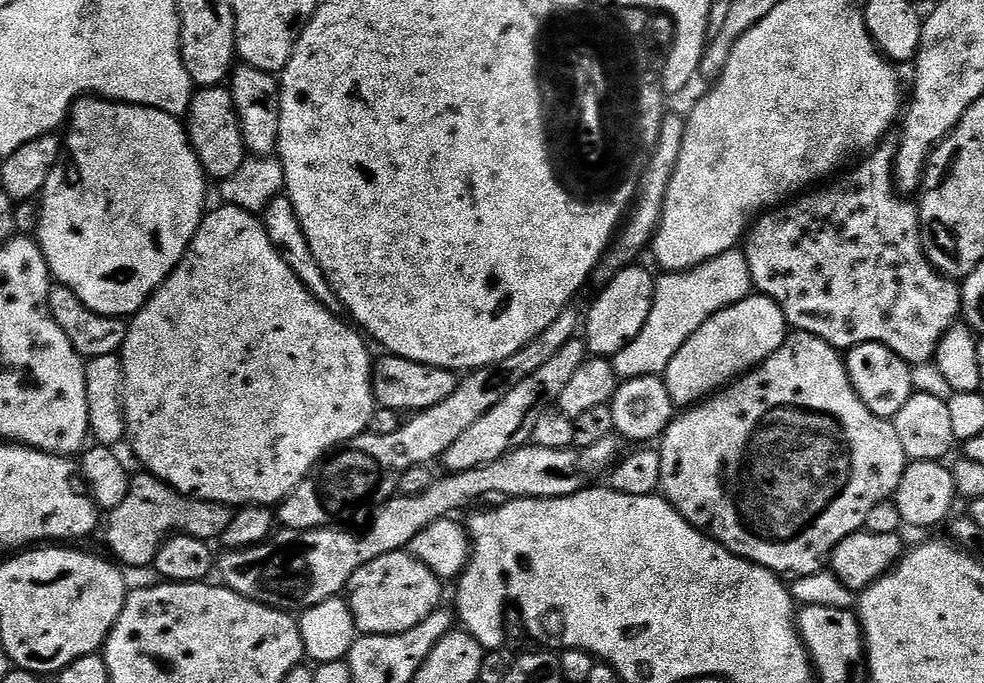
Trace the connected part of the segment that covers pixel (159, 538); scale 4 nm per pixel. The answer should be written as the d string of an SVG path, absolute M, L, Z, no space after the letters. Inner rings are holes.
M140 470L140 473L132 476L130 490L122 501L122 506L107 513L108 529L104 532L104 540L113 552L111 555L125 569L136 568L139 564L151 565L164 541L173 534L193 536L209 542L219 541L226 526L230 526L233 515L233 509L227 504L183 496L151 472Z

